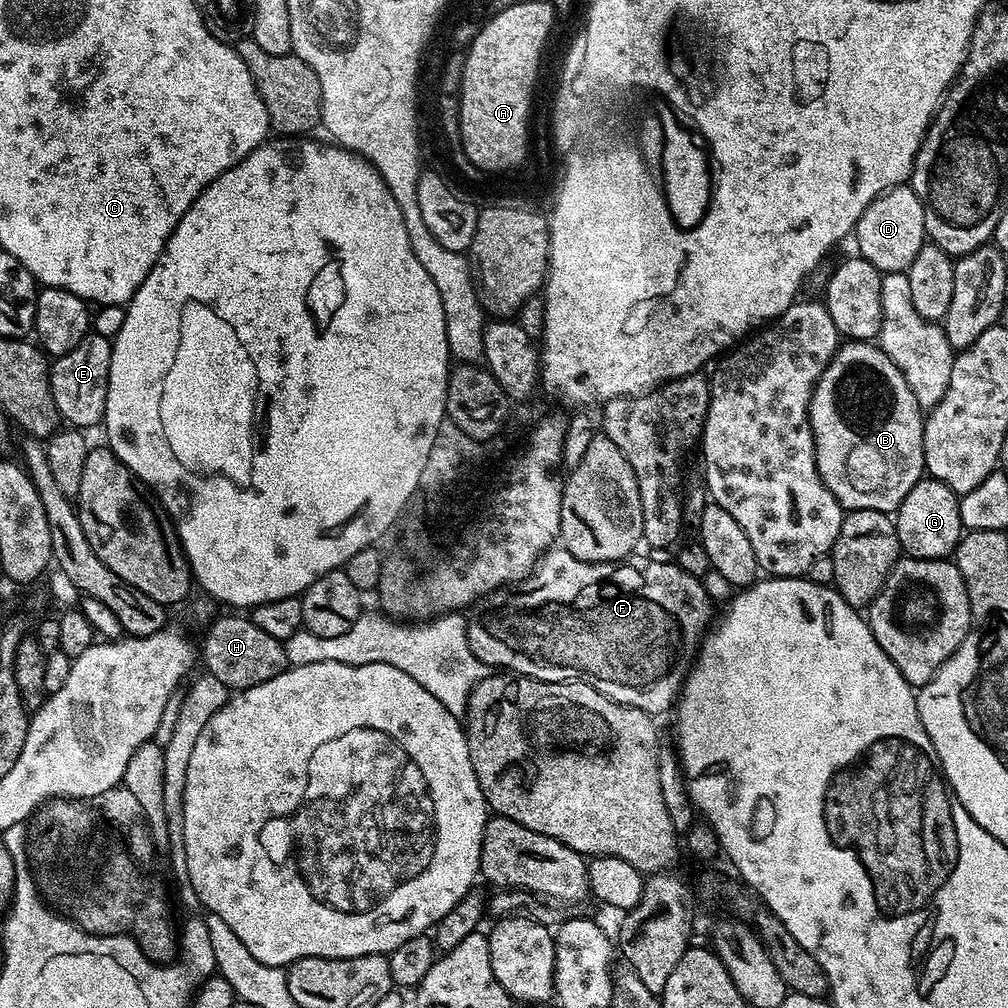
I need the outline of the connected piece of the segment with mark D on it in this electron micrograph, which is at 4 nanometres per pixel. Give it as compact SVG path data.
M911 186L889 188L866 206L854 229L855 251L881 274L907 272L910 262L926 242L926 218L918 194Z

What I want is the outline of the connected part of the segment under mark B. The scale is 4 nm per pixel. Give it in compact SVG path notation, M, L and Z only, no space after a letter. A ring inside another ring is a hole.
M853 340L841 343L834 358L822 370L812 391L808 407L808 421L814 434L814 450L818 474L838 498L845 510L878 510L895 513L902 498L925 475L924 466L924 422L926 416L914 398L914 390L906 386L902 370L890 362L890 358L875 343Z

